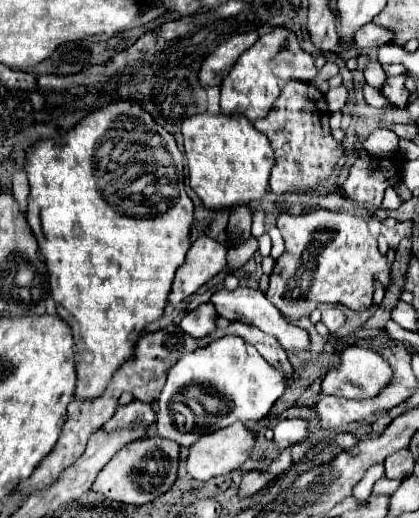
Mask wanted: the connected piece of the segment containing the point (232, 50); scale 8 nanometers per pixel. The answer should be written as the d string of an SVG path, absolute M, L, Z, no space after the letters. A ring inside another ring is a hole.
M247 31L241 35L231 37L223 45L219 45L203 63L199 81L201 85L221 85L223 77L229 73L229 69L237 63L241 53L249 49L257 41L257 31Z

